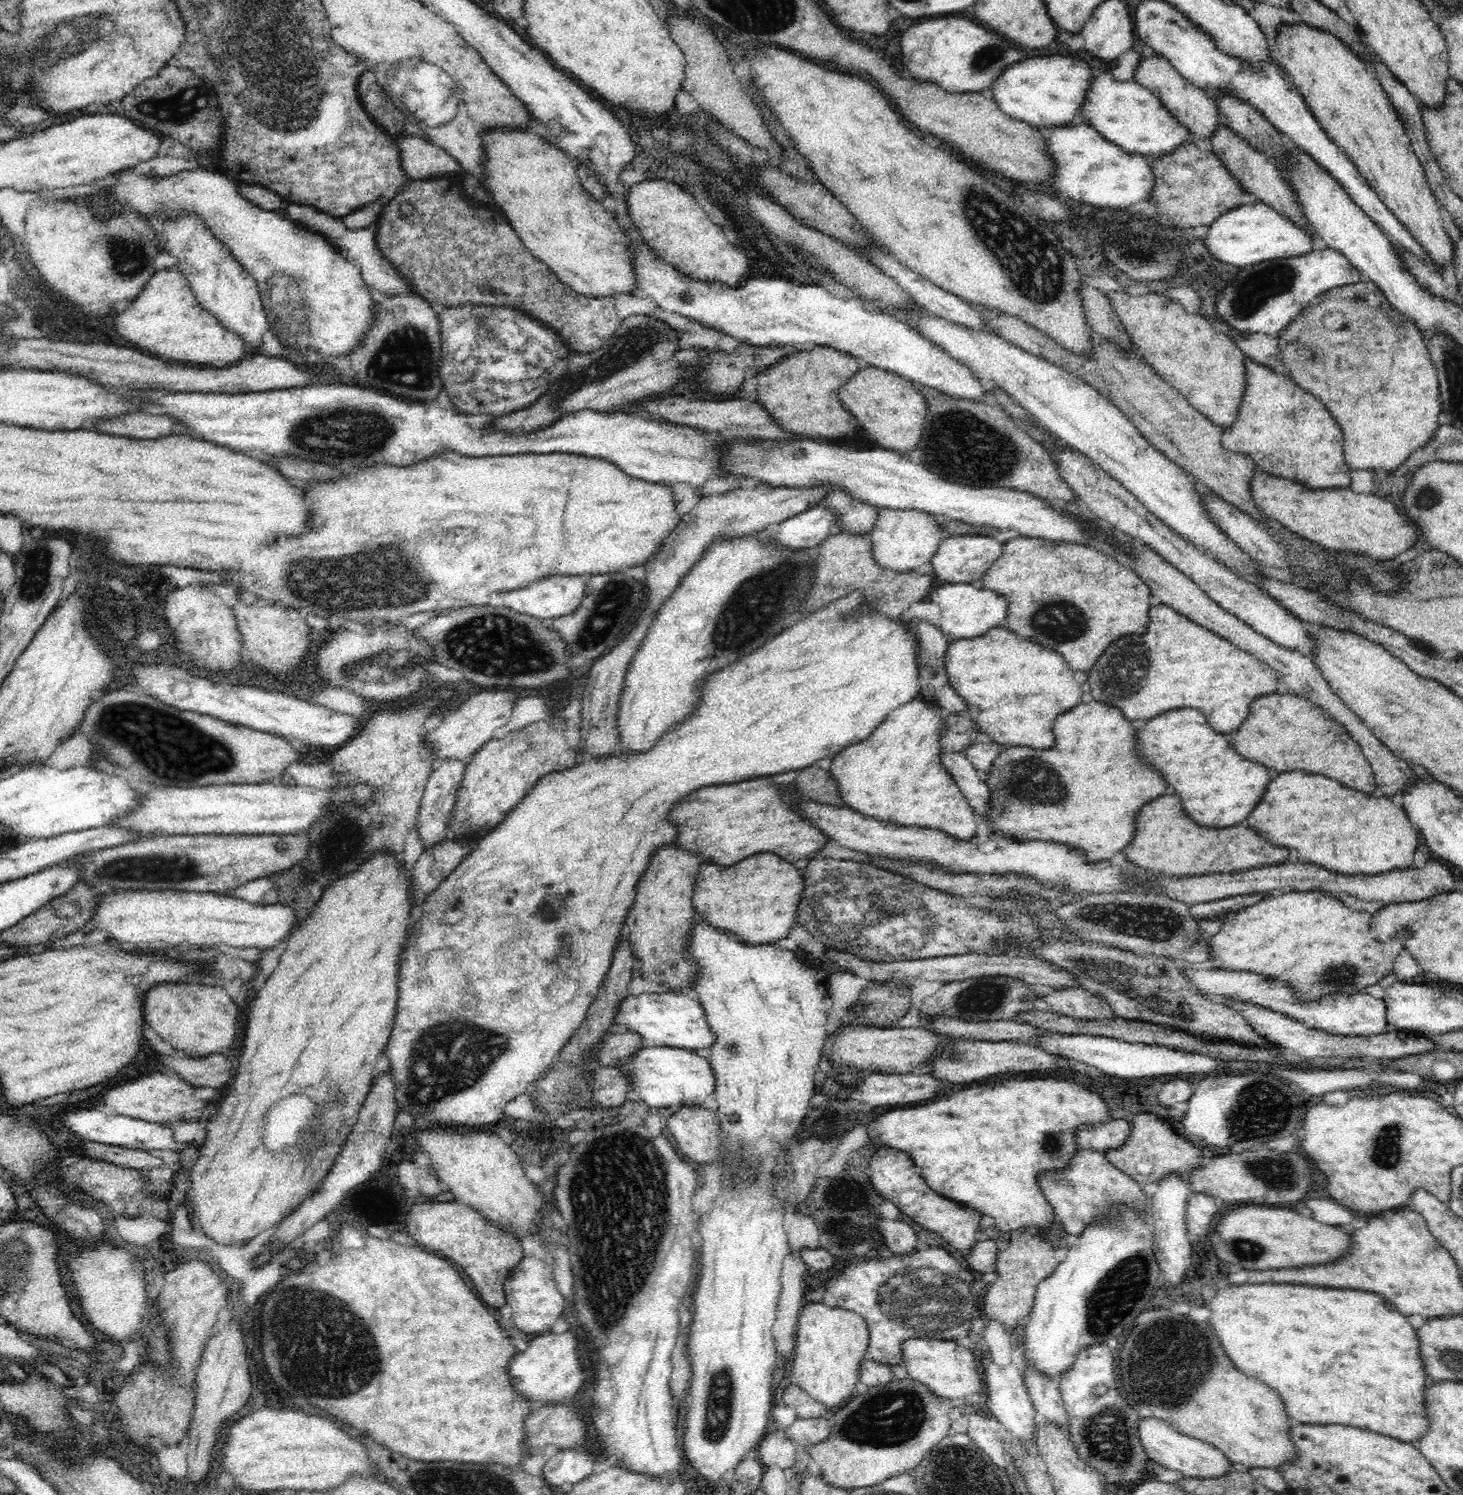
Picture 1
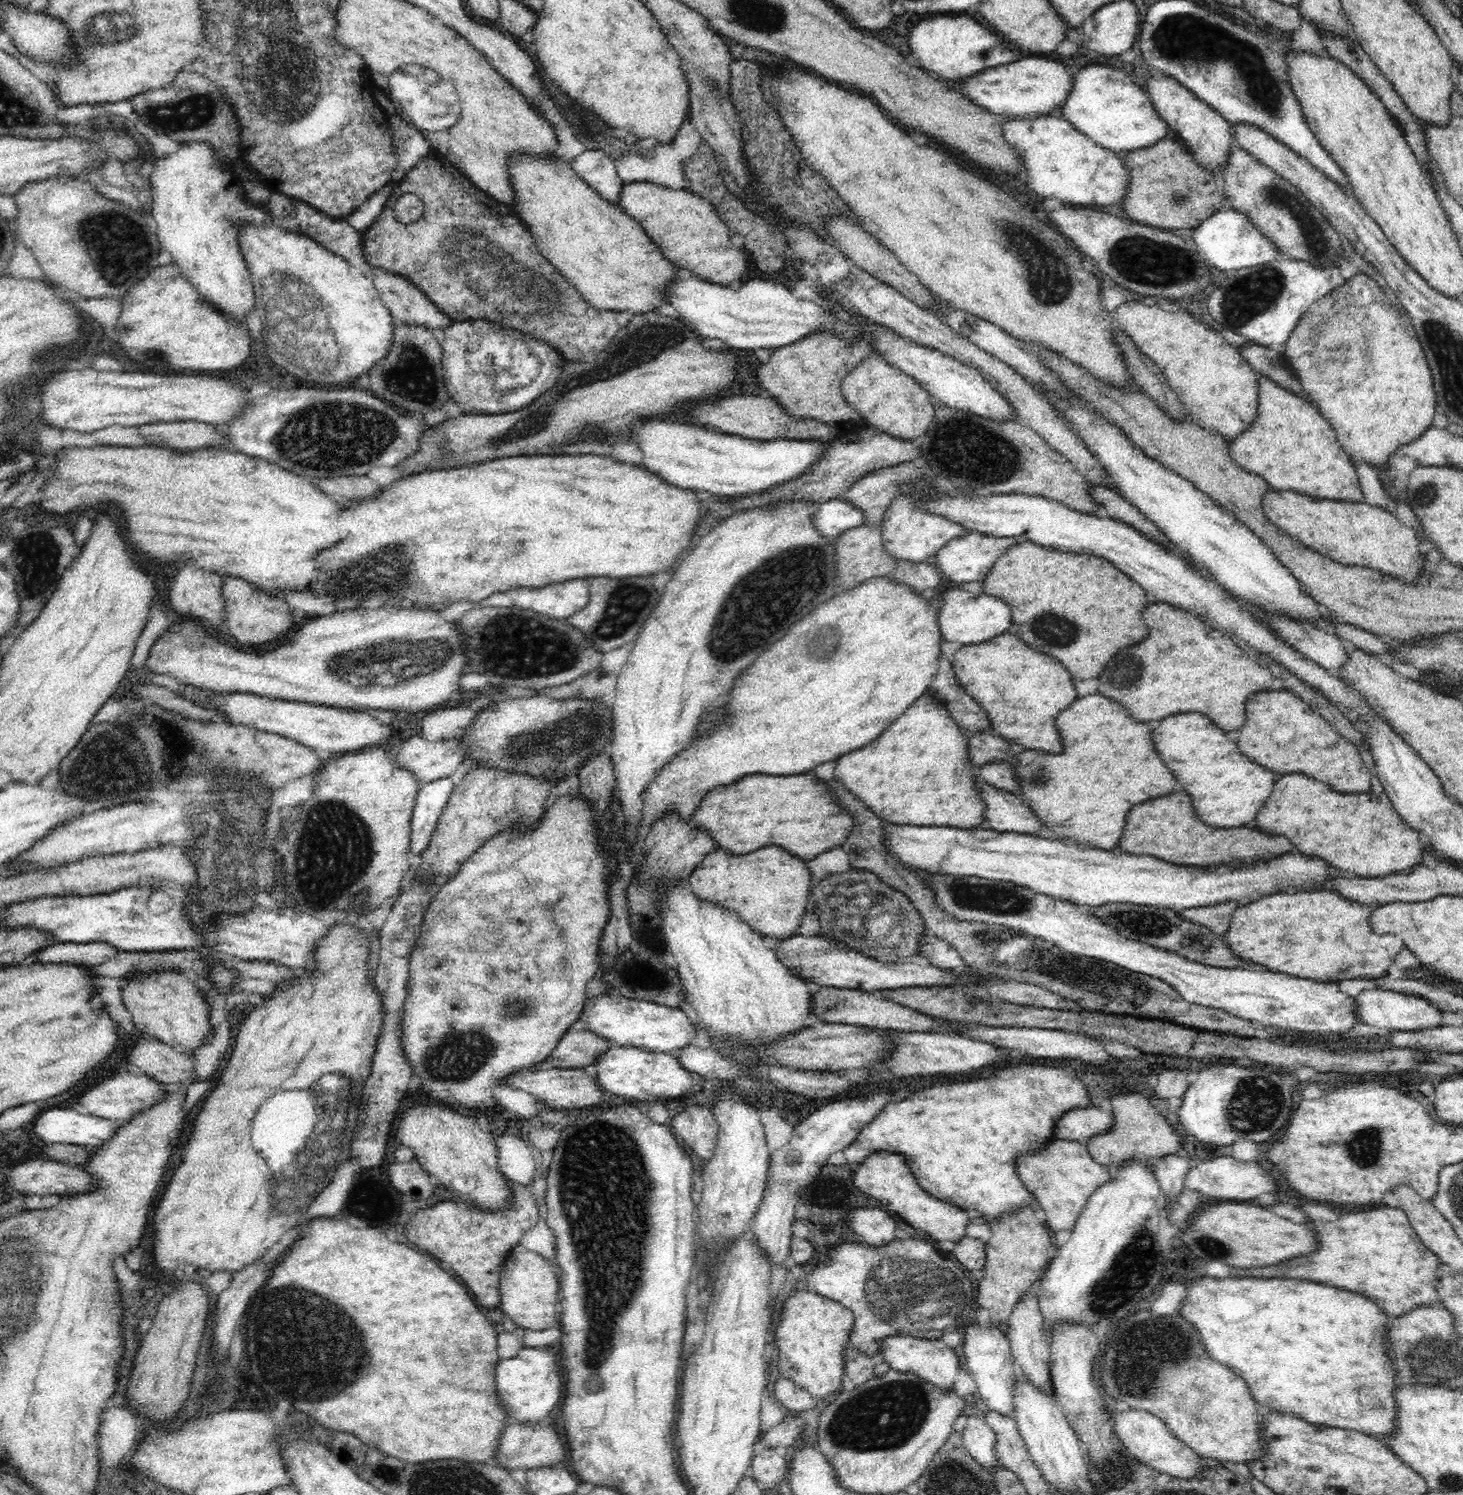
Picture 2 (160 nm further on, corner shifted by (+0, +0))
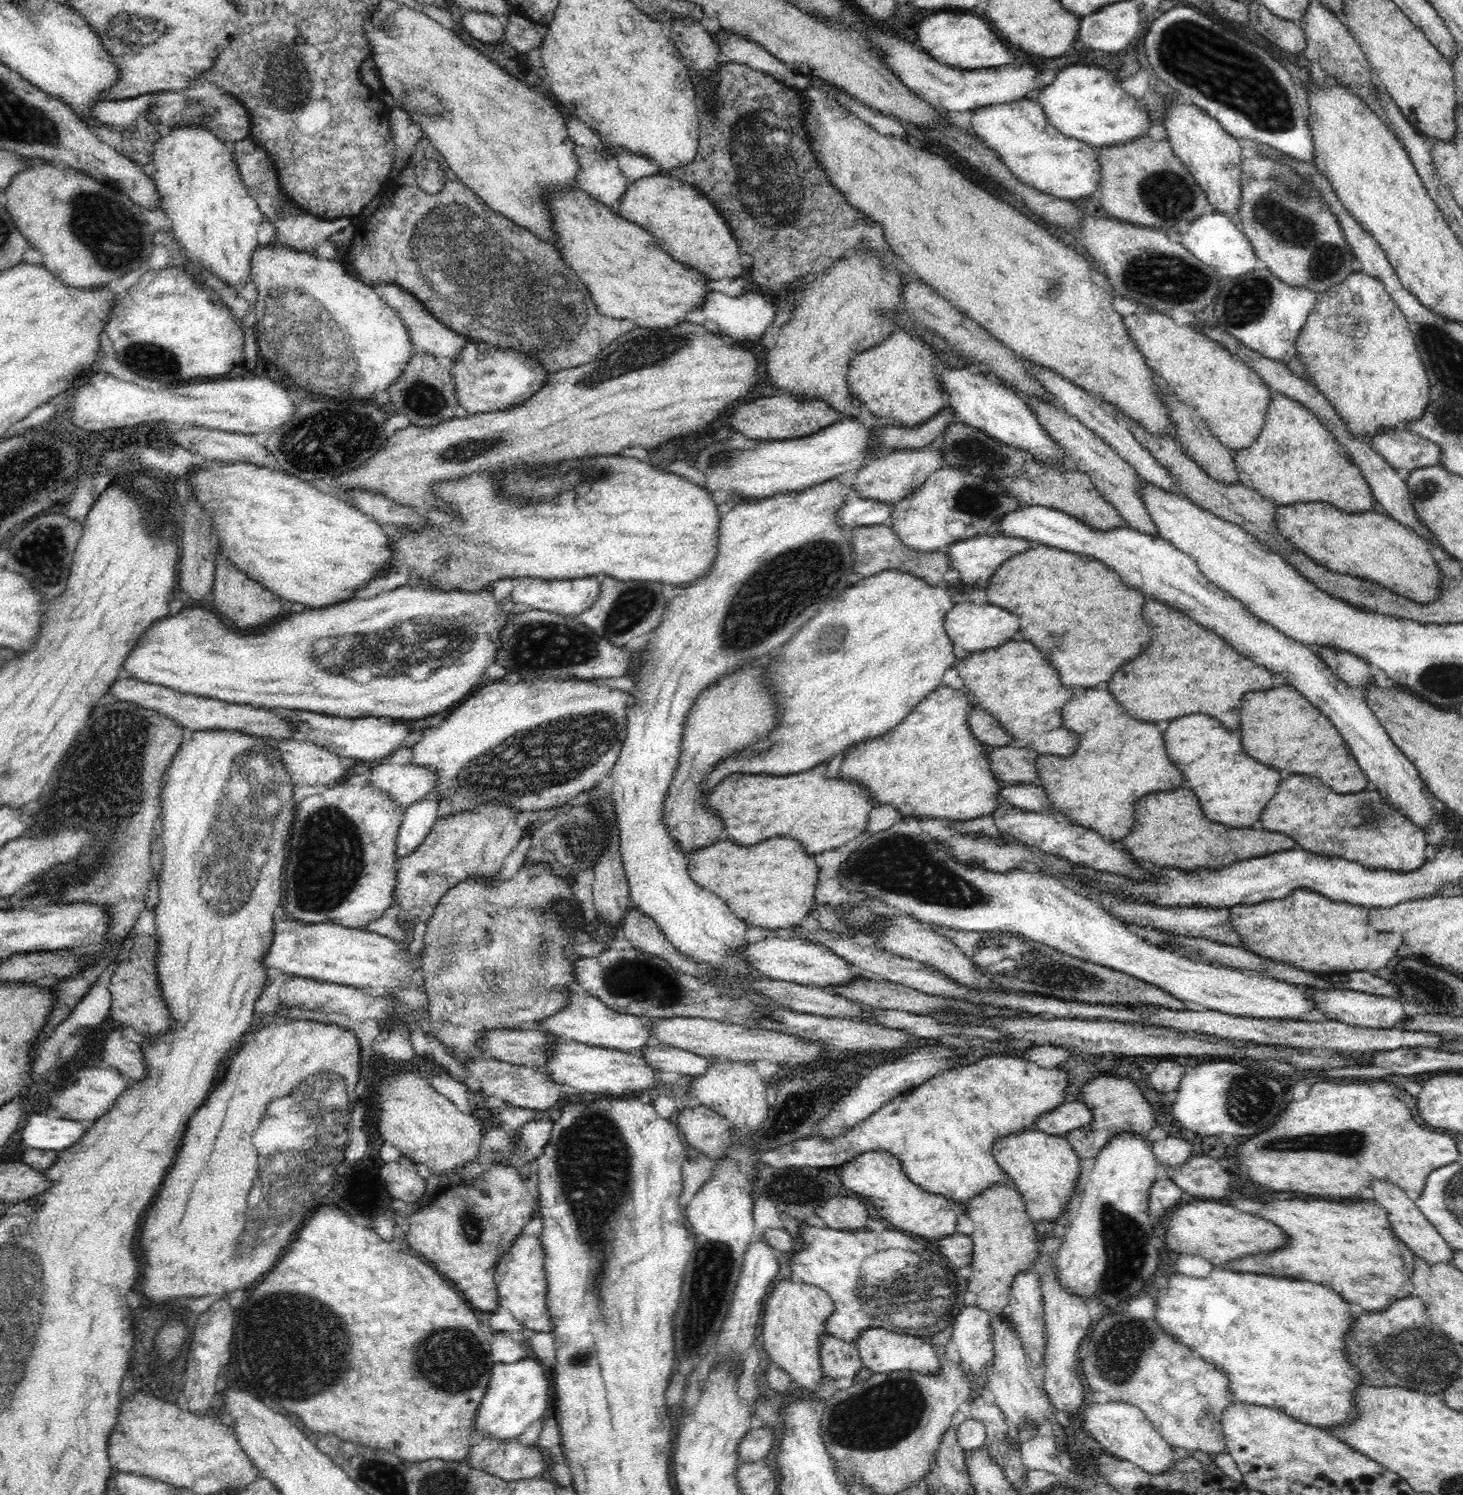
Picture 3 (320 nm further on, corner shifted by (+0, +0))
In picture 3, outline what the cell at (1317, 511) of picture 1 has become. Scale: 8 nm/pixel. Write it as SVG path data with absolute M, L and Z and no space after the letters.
M1296 502L1276 508L1276 524L1279 531L1298 550L1304 551L1314 562L1328 570L1344 574L1359 575L1360 578L1371 579L1372 582L1415 600L1416 603L1428 603L1436 596L1436 582L1440 582L1440 574L1436 574L1436 560L1428 549L1428 543L1415 530L1400 524L1392 517L1375 511L1342 511L1339 507L1326 502Z

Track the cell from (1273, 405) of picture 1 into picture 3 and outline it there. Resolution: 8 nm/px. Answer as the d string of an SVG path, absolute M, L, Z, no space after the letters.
M1278 392L1269 396L1268 410L1260 434L1249 446L1233 452L1238 480L1248 487L1254 487L1266 495L1277 506L1296 502L1326 502L1342 511L1373 511L1375 498L1370 485L1361 470L1345 453L1337 438L1319 421L1319 418L1296 399Z

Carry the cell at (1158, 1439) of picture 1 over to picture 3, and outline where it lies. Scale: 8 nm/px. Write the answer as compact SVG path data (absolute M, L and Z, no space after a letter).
M1092 1400L1083 1408L1080 1424L1089 1432L1091 1440L1097 1442L1101 1452L1132 1462L1150 1474L1168 1470L1175 1461L1172 1446L1160 1436L1159 1431L1137 1406L1118 1401L1096 1403Z

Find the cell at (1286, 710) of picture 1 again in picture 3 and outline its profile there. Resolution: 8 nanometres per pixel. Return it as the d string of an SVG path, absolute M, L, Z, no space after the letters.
M1288 684L1244 694L1240 730L1244 750L1254 760L1276 770L1320 776L1324 784L1338 794L1360 792L1369 781L1364 771L1358 768L1350 748L1346 744L1340 746L1343 738L1340 738L1336 727L1303 694Z

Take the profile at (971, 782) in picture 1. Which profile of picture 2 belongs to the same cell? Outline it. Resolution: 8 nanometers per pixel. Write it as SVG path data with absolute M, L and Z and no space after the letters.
M981 778L976 780L976 787L984 801L984 818L995 831L1005 833L1032 834L1059 840L1047 830L1041 830L1039 820L1025 806L1024 801L1014 792L996 788Z

